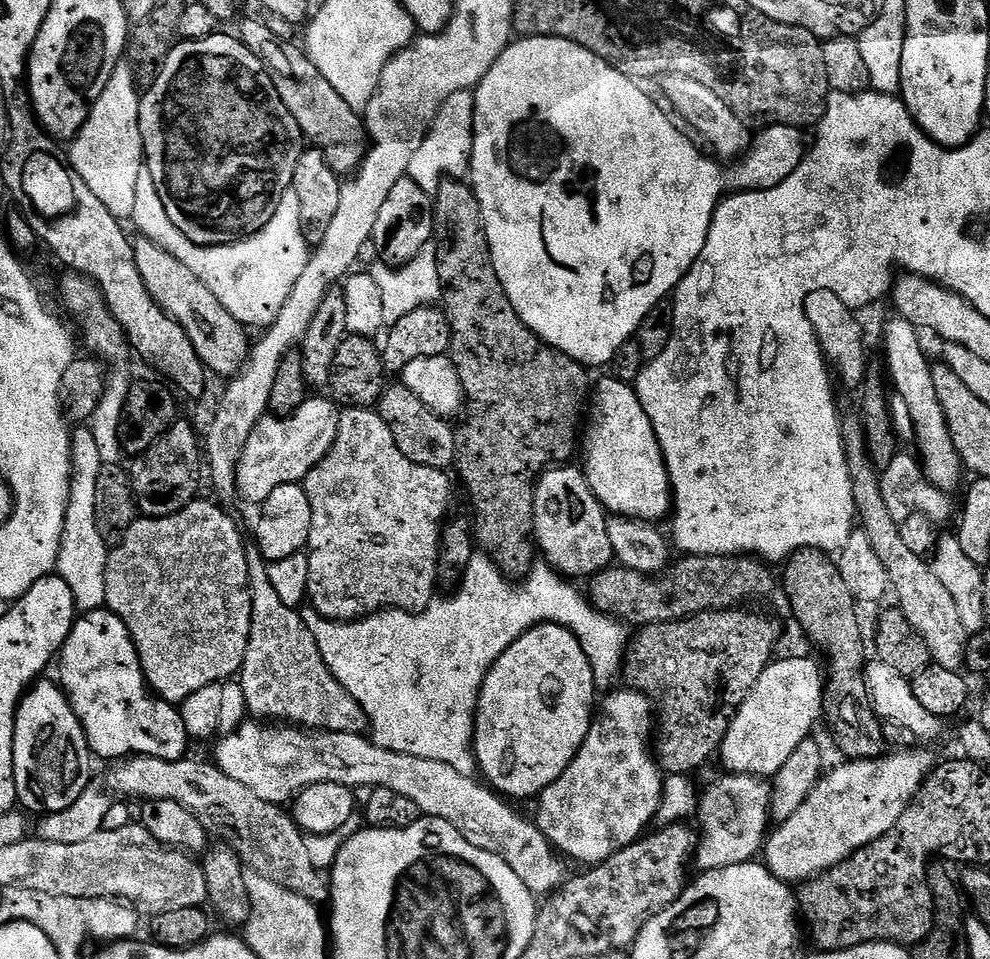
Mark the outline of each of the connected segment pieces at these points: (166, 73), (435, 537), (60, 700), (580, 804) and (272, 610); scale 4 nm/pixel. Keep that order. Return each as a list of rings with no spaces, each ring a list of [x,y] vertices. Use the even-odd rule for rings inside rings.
[[[217,34],[201,40],[186,40],[177,43],[164,62],[159,65],[158,71],[160,73],[157,74],[152,89],[143,93],[140,102],[140,133],[144,143],[146,166],[154,174],[154,182],[157,183],[158,194],[161,195],[166,213],[174,222],[174,226],[178,226],[178,230],[182,230],[182,234],[190,238],[190,242],[202,244],[205,248],[247,240],[249,236],[262,230],[266,222],[270,222],[270,218],[274,218],[274,210],[278,210],[282,202],[282,194],[286,194],[291,189],[294,166],[298,166],[298,158],[302,151],[302,143],[300,144],[302,133],[298,122],[294,122],[286,102],[278,98],[278,90],[274,86],[272,75],[265,68],[260,57],[255,52],[251,52],[235,35]]]
[[[345,407],[340,412],[340,425],[336,440],[332,448],[310,470],[310,474],[302,482],[306,498],[310,502],[310,534],[306,551],[310,562],[310,582],[308,583],[308,600],[311,611],[317,612],[327,620],[347,622],[361,620],[363,616],[372,616],[381,610],[399,610],[401,612],[417,613],[424,611],[434,599],[435,588],[438,588],[436,579],[436,563],[440,557],[440,537],[442,525],[449,519],[448,507],[452,504],[452,484],[448,481],[449,473],[443,468],[422,466],[418,462],[410,462],[402,450],[398,450],[398,442],[394,442],[394,434],[390,434],[390,426],[382,422],[379,411],[372,408]]]
[[[48,678],[33,684],[16,711],[14,782],[19,807],[29,813],[47,814],[74,806],[93,783],[92,760],[94,753],[63,687],[51,684]]]
[[[613,690],[603,697],[598,711],[593,715],[586,742],[582,742],[568,769],[538,797],[540,809],[534,815],[534,823],[557,852],[569,861],[572,859],[584,864],[580,866],[598,865],[609,860],[613,852],[621,852],[627,844],[639,840],[645,835],[649,827],[647,824],[655,821],[656,811],[662,802],[664,776],[650,747],[654,740],[654,705],[640,692],[620,691]]]
[[[245,543],[244,549],[248,559],[248,588],[252,591],[252,625],[238,679],[242,694],[246,694],[249,713],[264,722],[287,722],[309,730],[363,733],[368,728],[364,711],[350,698],[338,678],[330,674],[303,615],[278,599],[274,586],[270,586],[268,564],[255,543]]]

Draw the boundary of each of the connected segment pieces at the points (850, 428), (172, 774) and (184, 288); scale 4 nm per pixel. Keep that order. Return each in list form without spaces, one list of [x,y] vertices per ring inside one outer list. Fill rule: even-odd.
[[[845,415],[842,420],[844,434],[844,453],[846,466],[852,483],[852,493],[856,503],[856,515],[859,527],[870,538],[878,558],[882,558],[882,566],[886,566],[886,574],[891,591],[896,592],[895,603],[900,612],[906,614],[906,622],[918,630],[922,642],[926,642],[926,650],[930,650],[932,663],[944,667],[946,670],[960,672],[964,668],[964,651],[968,645],[970,633],[966,626],[962,626],[962,618],[958,618],[958,609],[954,598],[946,591],[946,586],[938,582],[938,574],[925,557],[913,554],[906,547],[902,538],[900,524],[894,522],[886,501],[882,498],[880,489],[880,472],[872,464],[868,453],[867,435],[864,426],[854,415]]]
[[[157,756],[125,758],[119,761],[113,767],[116,769],[109,774],[107,791],[112,794],[117,792],[116,796],[120,798],[133,796],[134,799],[140,800],[139,802],[150,800],[178,802],[191,816],[198,818],[198,822],[204,827],[204,831],[208,833],[209,837],[229,844],[238,854],[245,869],[262,874],[266,878],[270,878],[270,882],[278,882],[280,886],[286,886],[288,890],[294,890],[294,894],[302,894],[302,898],[306,898],[311,904],[327,905],[330,900],[329,877],[325,873],[324,876],[320,873],[320,868],[316,865],[311,850],[308,849],[307,842],[309,843],[309,841],[302,829],[296,825],[295,819],[289,813],[287,816],[284,813],[287,811],[281,805],[266,802],[263,798],[258,798],[258,794],[254,794],[254,790],[242,786],[242,782],[234,782],[234,778],[230,778],[230,774],[223,772],[216,763],[208,761],[207,764],[204,760],[192,759],[163,760]]]
[[[140,238],[133,243],[134,262],[138,262],[138,274],[142,274],[142,282],[146,282],[146,290],[150,290],[150,298],[158,305],[162,311],[182,330],[186,330],[186,338],[194,342],[194,350],[198,350],[198,358],[203,362],[205,369],[209,373],[231,378],[248,363],[248,353],[250,351],[249,329],[237,322],[210,294],[206,282],[190,270],[182,262],[178,262],[173,254],[167,253],[162,246],[158,246],[154,241]]]

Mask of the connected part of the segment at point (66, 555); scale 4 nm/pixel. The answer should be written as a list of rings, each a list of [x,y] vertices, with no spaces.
[[[76,426],[72,434],[72,481],[70,498],[66,506],[66,518],[62,530],[60,553],[56,563],[56,572],[70,586],[74,594],[77,613],[93,612],[95,608],[105,607],[106,598],[106,562],[110,545],[102,538],[96,521],[94,490],[98,487],[98,470],[102,470],[102,454],[94,439],[91,427]]]

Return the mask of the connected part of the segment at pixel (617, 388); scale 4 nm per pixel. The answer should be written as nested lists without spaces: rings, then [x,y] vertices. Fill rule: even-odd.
[[[611,374],[605,376],[605,380],[597,384],[595,381],[590,396],[590,411],[582,436],[582,471],[590,490],[609,513],[628,516],[631,520],[660,522],[673,509],[672,483],[654,426],[646,410],[642,410],[635,387],[622,383]]]

